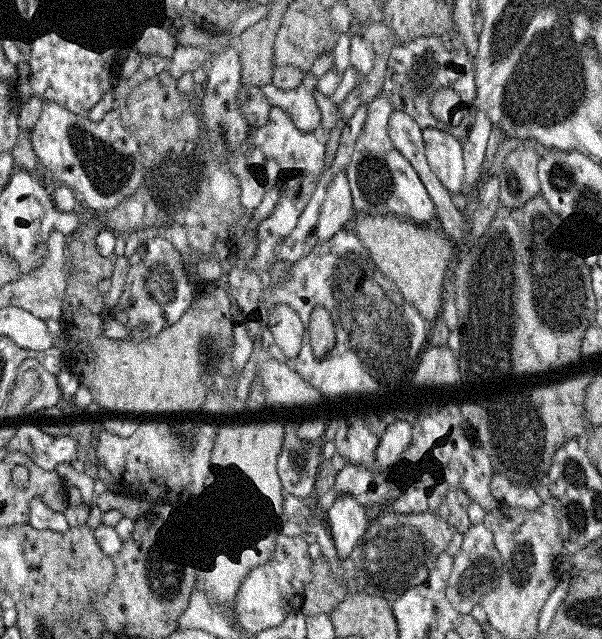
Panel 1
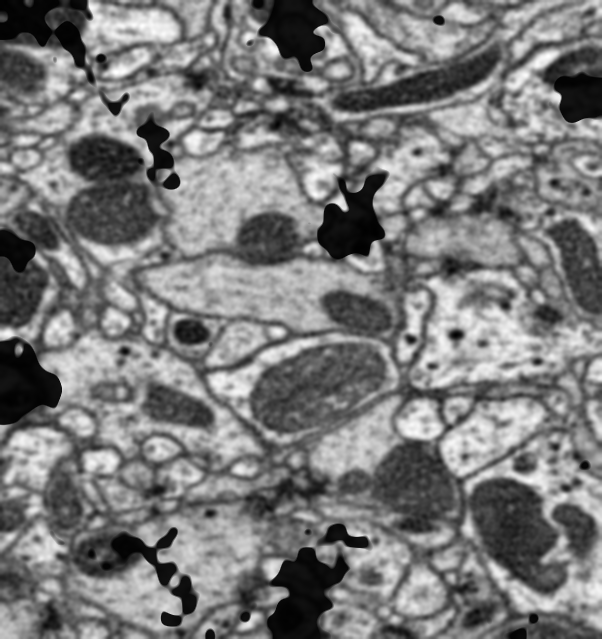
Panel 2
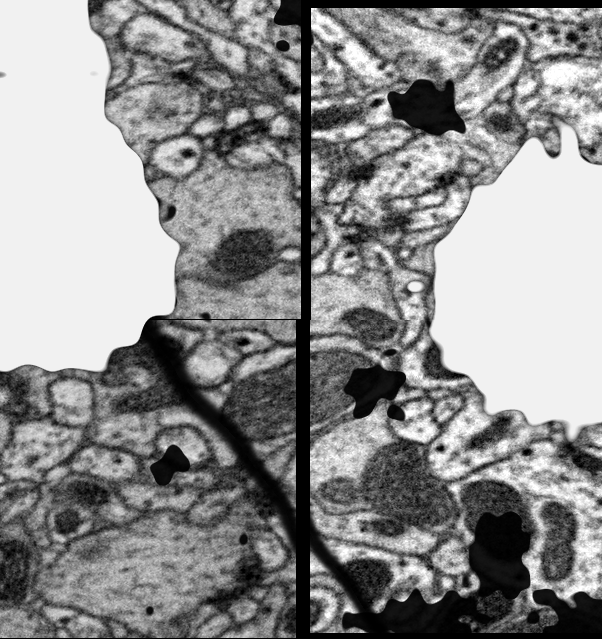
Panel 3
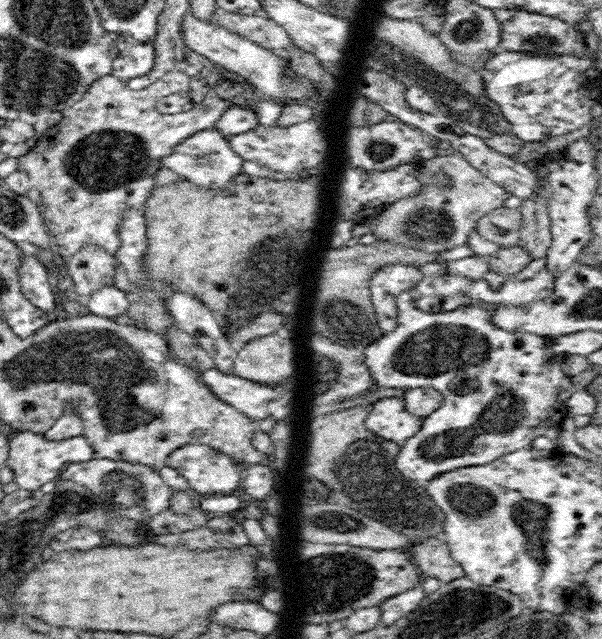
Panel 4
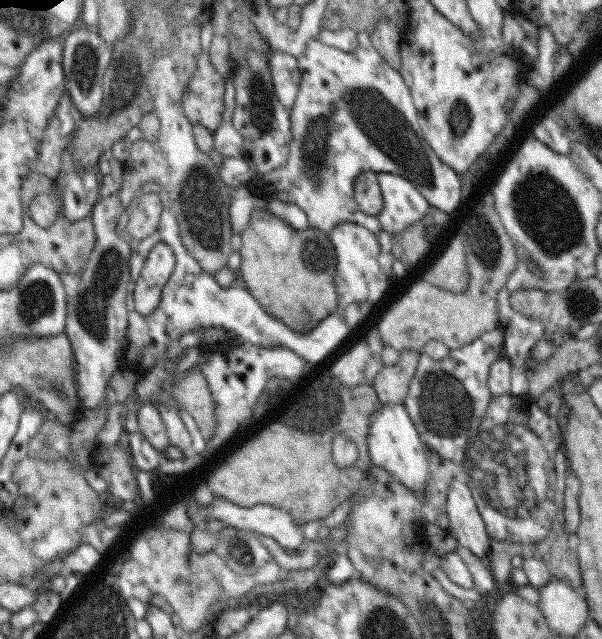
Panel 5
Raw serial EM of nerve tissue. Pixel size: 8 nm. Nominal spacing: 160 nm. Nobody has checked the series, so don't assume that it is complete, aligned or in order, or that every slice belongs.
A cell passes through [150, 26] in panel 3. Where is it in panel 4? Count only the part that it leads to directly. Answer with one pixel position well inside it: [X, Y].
[256, 64]

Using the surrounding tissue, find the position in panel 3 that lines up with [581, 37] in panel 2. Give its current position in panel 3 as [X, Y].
[588, 46]

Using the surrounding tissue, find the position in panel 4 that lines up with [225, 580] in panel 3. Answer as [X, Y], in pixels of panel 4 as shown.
[252, 595]

